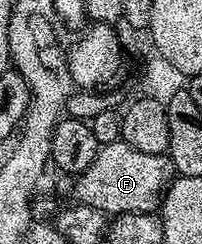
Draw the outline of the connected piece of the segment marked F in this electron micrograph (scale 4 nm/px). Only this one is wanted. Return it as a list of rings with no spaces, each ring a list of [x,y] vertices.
[[[125,140],[102,144],[95,162],[76,177],[73,188],[76,203],[95,206],[95,210],[116,218],[123,214],[153,214],[165,200],[165,192],[175,179],[173,161],[166,154],[142,154]]]

